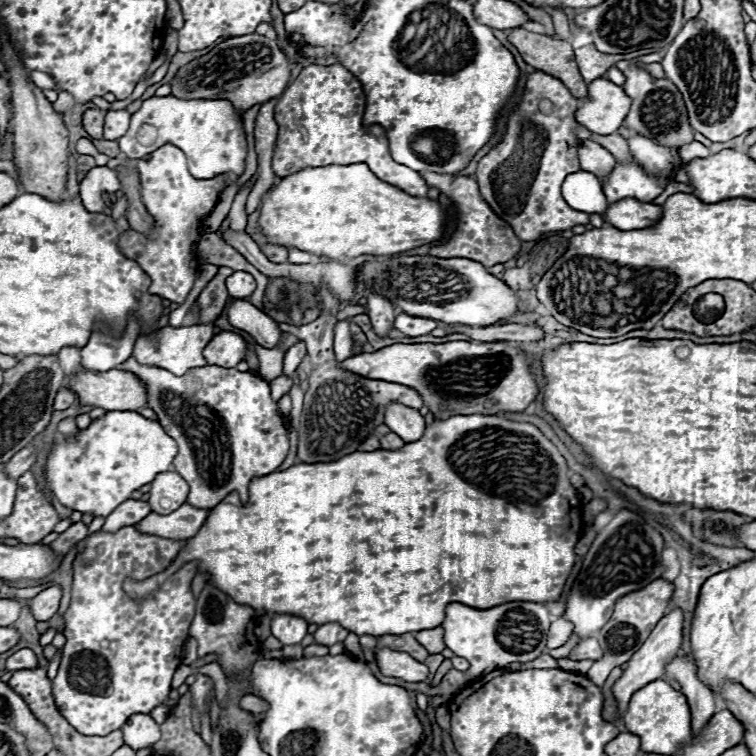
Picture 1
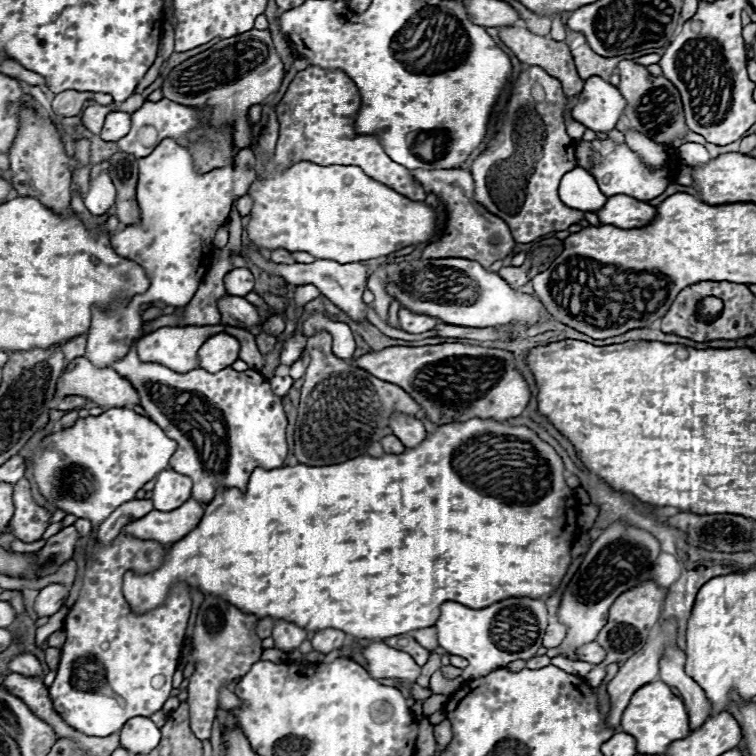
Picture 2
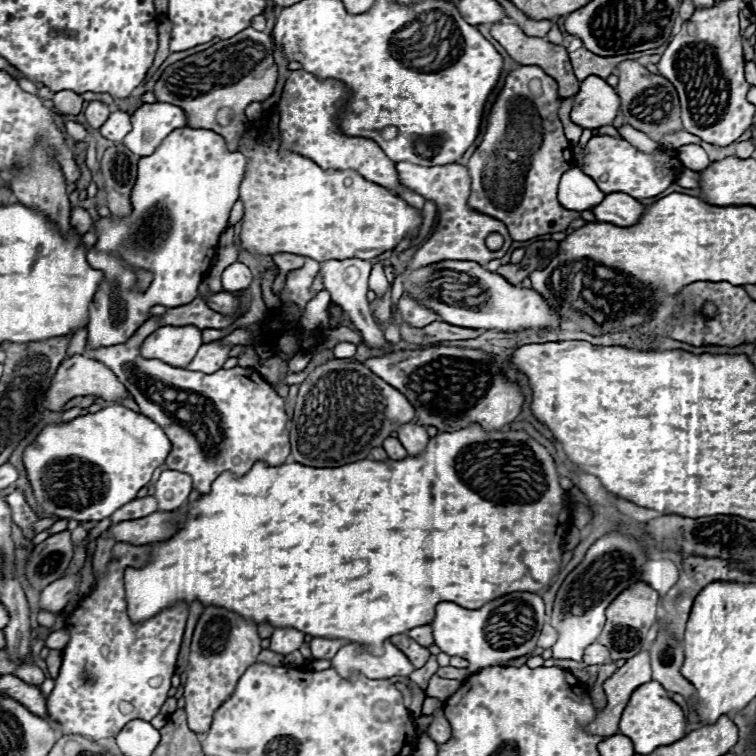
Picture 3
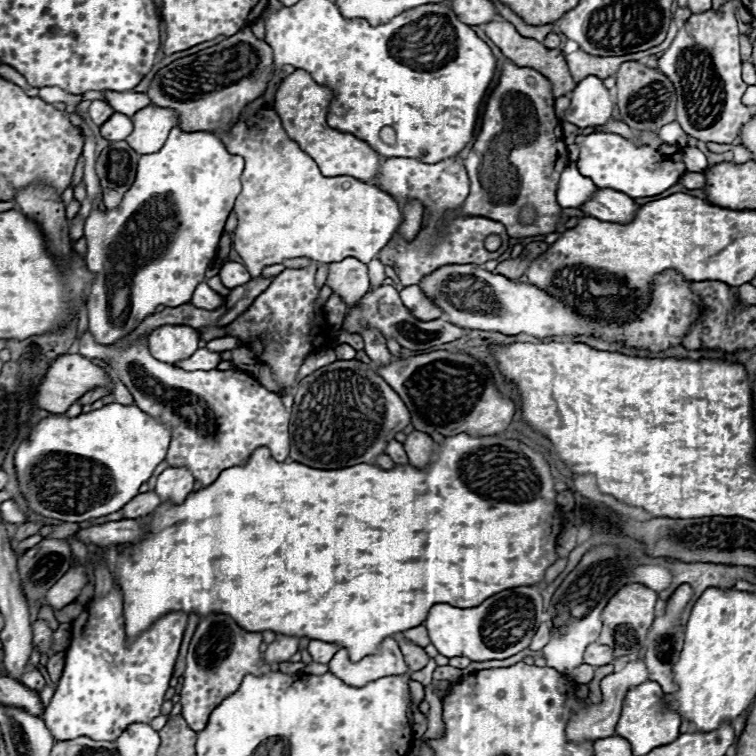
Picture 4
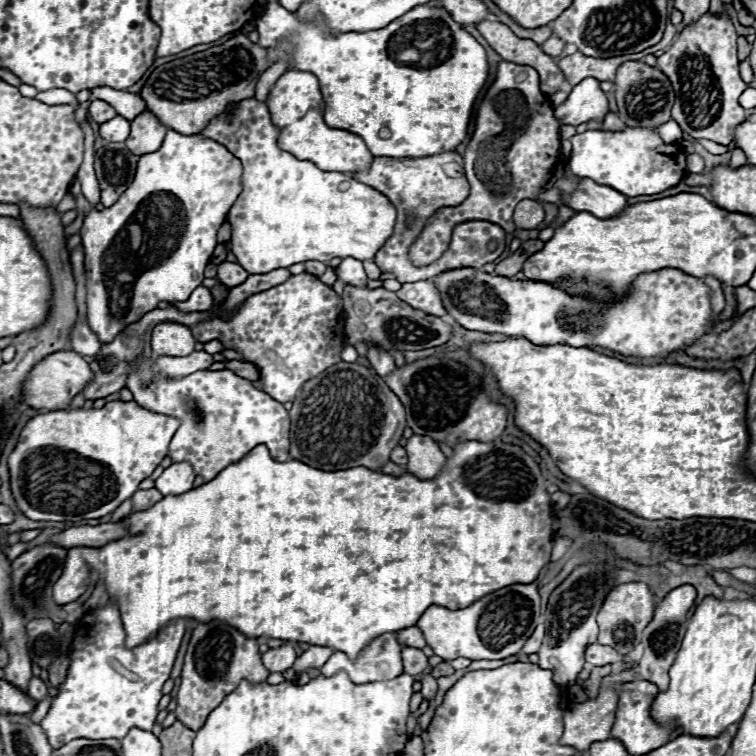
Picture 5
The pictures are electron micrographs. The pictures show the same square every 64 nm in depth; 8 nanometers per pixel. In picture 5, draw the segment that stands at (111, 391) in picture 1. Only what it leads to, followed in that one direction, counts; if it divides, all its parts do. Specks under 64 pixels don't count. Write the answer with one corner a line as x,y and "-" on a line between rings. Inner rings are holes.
68,350
68,352
54,352
50,356
46,356
26,378
24,386
22,386
22,396
24,396
24,404
32,406
32,408
46,408
46,410
54,410
54,408
68,408
72,398
78,396
80,392
84,392
84,388
88,386
88,382
94,378
94,372
90,368
90,364
76,352

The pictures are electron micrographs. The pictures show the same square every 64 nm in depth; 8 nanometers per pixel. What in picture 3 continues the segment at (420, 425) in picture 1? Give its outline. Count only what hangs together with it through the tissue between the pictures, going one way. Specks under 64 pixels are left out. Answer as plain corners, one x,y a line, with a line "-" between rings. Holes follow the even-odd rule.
408,422
408,424
398,426
396,434
398,434
398,440
404,444
404,448
408,450
408,454
420,454
430,440
426,430
416,422

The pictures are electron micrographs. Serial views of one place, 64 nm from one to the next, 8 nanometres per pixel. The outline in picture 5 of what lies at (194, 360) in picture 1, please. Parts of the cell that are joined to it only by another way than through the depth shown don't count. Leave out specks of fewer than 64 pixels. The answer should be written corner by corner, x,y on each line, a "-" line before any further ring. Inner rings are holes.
164,322
158,324
152,332
152,352
156,356
188,356
194,352
194,336
188,326
176,324
176,322

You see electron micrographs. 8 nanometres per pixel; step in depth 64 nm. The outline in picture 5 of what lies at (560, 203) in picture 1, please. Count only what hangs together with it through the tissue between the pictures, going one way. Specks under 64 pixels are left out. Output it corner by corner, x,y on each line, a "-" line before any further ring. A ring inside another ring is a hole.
500,62
496,70
496,80
486,90
478,110
476,128
470,144
464,152
466,176
470,182
470,196
450,208
440,208
420,234
420,238
410,248
410,258
414,264
424,266
442,256
450,244
450,232
456,224
466,220
488,220
500,224
506,232
514,232
512,214
518,202
530,198
544,206
546,220
538,230
550,228
558,206
544,202
538,196
546,192
546,186
554,180
554,170
558,164
558,142
560,124
554,120
554,108
550,98
540,90
540,76
530,66
518,66
514,62

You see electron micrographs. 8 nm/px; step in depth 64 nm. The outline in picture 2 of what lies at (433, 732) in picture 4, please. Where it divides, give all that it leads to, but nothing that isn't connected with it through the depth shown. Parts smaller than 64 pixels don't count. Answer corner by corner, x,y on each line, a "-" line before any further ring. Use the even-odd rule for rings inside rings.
442,722
442,724
438,724
438,726
434,726
434,736
436,736
436,742
440,744
440,746
448,746
450,744
450,740
452,740
452,732
450,732
450,724
448,722

